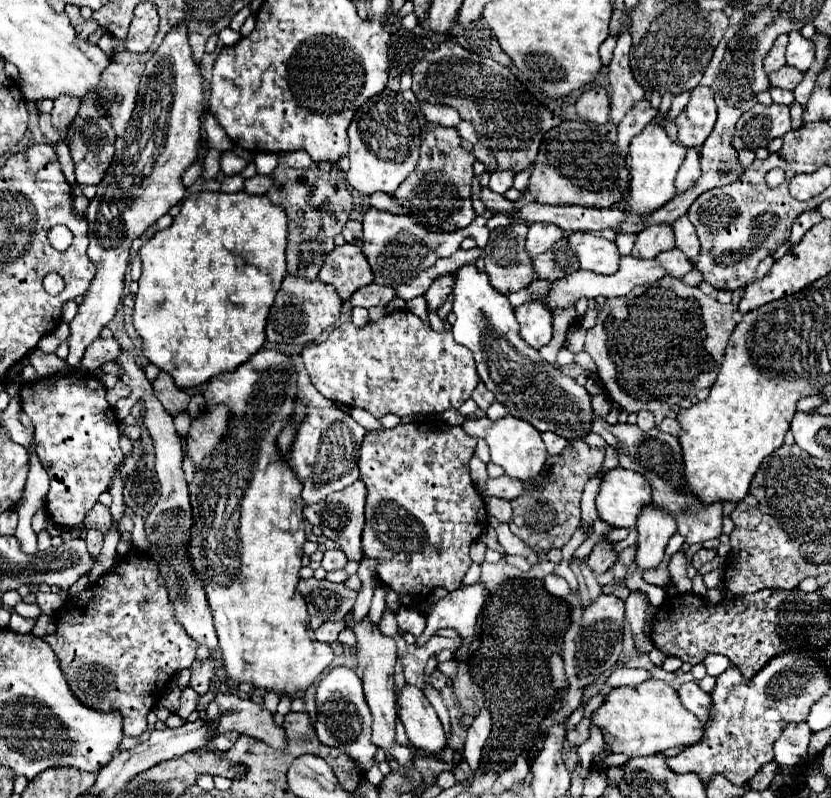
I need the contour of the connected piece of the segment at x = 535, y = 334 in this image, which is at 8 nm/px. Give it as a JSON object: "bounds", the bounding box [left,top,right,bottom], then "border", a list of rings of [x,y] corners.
{"bounds":[515,303,551,349],"border":[[[523,303],[515,309],[521,325],[521,337],[535,349],[551,341],[551,311],[545,303]]]}

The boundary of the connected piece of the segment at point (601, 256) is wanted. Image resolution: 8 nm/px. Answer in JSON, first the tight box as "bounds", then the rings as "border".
{"bounds":[569,233,621,275],"border":[[[573,233],[569,237],[569,245],[573,245],[573,249],[577,251],[581,269],[585,271],[611,275],[619,269],[621,255],[615,241],[593,233]]]}

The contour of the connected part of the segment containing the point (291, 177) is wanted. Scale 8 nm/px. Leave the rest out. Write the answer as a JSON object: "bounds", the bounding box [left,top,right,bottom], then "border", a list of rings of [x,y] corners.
{"bounds":[265,163,355,279],"border":[[[279,163],[271,173],[273,185],[265,197],[279,205],[289,219],[289,243],[287,243],[287,273],[315,279],[321,265],[335,249],[335,237],[355,211],[353,195],[347,191],[345,173],[337,163],[311,163],[307,169],[293,169]]]}

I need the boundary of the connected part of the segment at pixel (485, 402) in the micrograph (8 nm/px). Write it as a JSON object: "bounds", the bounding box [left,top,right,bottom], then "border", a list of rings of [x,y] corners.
{"bounds":[471,385,495,411],"border":[[[477,385],[475,387],[475,391],[473,391],[473,397],[471,397],[477,405],[479,405],[479,409],[483,409],[483,411],[487,411],[487,407],[495,401],[495,395],[485,387],[485,385]]]}

